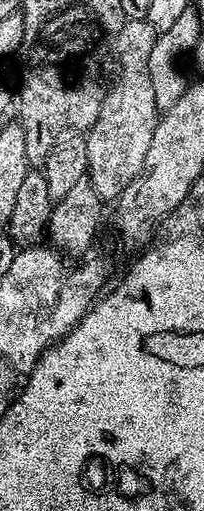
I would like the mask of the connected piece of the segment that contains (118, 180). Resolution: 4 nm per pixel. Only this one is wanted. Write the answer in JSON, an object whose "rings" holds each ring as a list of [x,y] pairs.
{"rings":[[[131,18],[114,37],[112,58],[114,54],[114,83],[109,83],[103,93],[100,104],[100,116],[96,116],[96,124],[92,124],[85,135],[88,148],[88,164],[86,173],[92,188],[103,203],[113,203],[136,180],[140,168],[144,168],[144,156],[148,156],[148,144],[152,144],[152,132],[156,128],[160,111],[156,104],[156,96],[152,92],[152,76],[148,76],[148,56],[152,53],[152,44],[158,39],[159,31],[145,18]]]}

